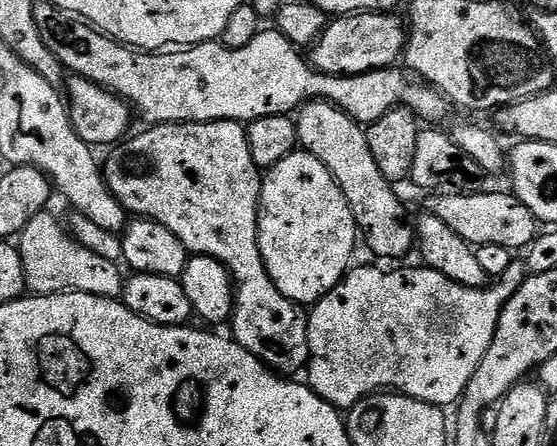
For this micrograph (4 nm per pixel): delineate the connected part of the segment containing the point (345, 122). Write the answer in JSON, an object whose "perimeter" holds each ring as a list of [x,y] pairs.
{"perimeter":[[[325,101],[307,103],[297,112],[298,142],[301,150],[315,155],[332,173],[340,185],[364,243],[374,255],[382,259],[398,259],[412,251],[412,223],[406,220],[406,211],[394,196],[395,188],[380,173],[366,144],[366,127],[357,123],[348,113]]]}

